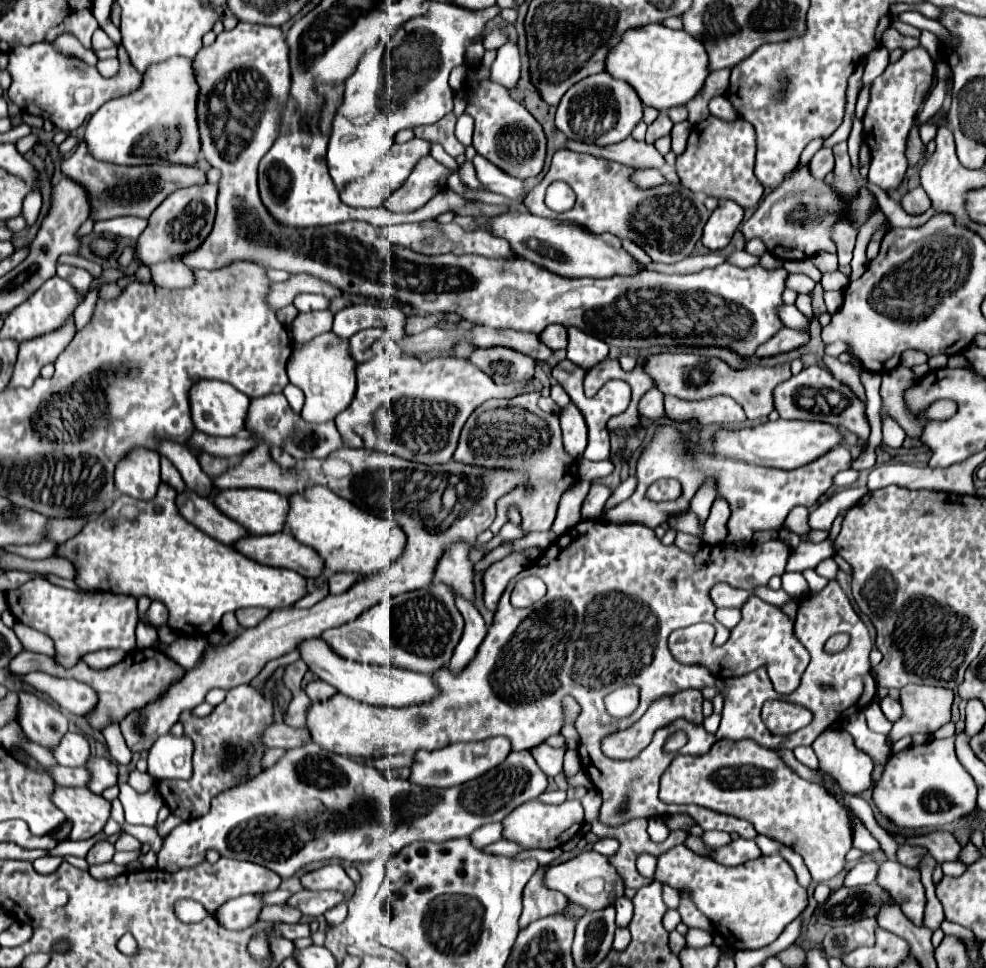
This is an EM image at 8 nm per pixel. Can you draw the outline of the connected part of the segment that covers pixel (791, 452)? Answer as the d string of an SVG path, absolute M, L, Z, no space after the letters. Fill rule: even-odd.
M783 420L777 422L763 422L755 428L741 428L741 430L717 430L713 436L713 454L721 458L741 460L755 466L767 466L767 468L781 468L781 470L793 470L799 466L805 466L813 460L817 460L825 450L831 450L833 446L839 446L843 440L843 434L825 422L805 422L805 420Z

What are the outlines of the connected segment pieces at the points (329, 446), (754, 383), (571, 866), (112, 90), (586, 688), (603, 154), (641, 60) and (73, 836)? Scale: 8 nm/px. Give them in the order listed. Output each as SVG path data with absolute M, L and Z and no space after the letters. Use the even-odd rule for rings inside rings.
M269 394L263 398L251 400L247 420L245 420L245 430L259 442L265 442L269 446L279 446L281 450L289 452L297 462L301 462L305 458L327 458L333 450L343 446L333 420L323 422L323 424L305 422L301 418L301 414L291 410L291 406L283 394Z
M655 354L649 356L645 362L645 372L651 376L651 380L655 382L655 386L669 396L677 396L683 400L703 400L703 398L711 398L711 396L731 396L735 402L739 402L747 414L749 420L757 420L757 418L765 418L769 416L769 412L773 410L773 390L791 378L791 370L789 364L783 366L775 366L775 368L745 368L741 370L731 370L723 360L719 358L703 358L697 354Z
M583 850L581 854L577 854L575 858L567 860L567 862L549 866L545 870L543 884L551 890L563 892L569 900L585 906L587 910L603 910L607 906L613 906L615 898L623 896L623 882L617 876L615 868L609 864L609 858L595 850Z
M49 42L17 46L9 52L7 72L11 74L11 86L7 90L11 102L27 114L51 120L59 130L71 132L79 128L85 118L95 114L107 100L125 96L141 84L139 72L129 62L129 54L119 56L119 72L111 78L103 78L97 68L85 64L75 56L59 54Z
M581 520L569 532L571 534L561 536L551 548L547 548L539 560L531 562L529 566L525 566L525 570L521 570L521 576L533 574L533 576L543 576L543 582L547 580L545 598L525 610L513 608L509 602L509 594L513 590L513 582L517 582L515 576L499 600L499 608L495 612L493 624L489 626L485 640L477 648L475 658L461 672L451 672L449 668L431 672L431 678L439 688L439 694L431 702L405 706L405 708L371 706L337 692L335 696L323 702L311 702L311 706L307 708L307 728L311 740L319 744L323 750L343 754L349 758L383 758L395 754L411 754L415 750L439 750L455 742L485 740L491 736L505 736L511 742L513 750L529 750L545 742L549 736L559 734L563 726L561 698L571 694L573 698L579 700L583 708L579 716L579 736L583 740L583 758L585 758L583 768L593 778L595 788L603 796L603 806L599 814L603 824L619 826L625 824L629 818L657 818L657 816L687 812L697 820L697 824L703 830L737 832L741 838L753 840L757 832L753 824L747 820L721 814L709 808L701 808L695 804L687 804L687 806L665 804L657 796L659 778L675 758L675 754L663 752L663 744L667 736L675 730L685 730L689 742L679 750L679 754L705 754L713 746L715 736L709 734L703 728L703 724L693 724L685 718L677 718L669 726L659 728L653 736L653 742L637 758L625 762L605 758L599 746L603 736L635 724L645 714L649 704L655 702L657 698L671 696L687 688L701 690L709 684L711 686L715 684L715 678L709 674L709 670L705 670L705 666L689 666L677 662L667 648L667 636L677 628L691 626L697 622L709 622L717 630L715 644L721 646L729 638L729 630L721 626L713 616L715 606L713 602L709 602L711 586L723 580L727 580L735 588L745 588L745 590L767 584L771 576L781 576L785 572L785 564L791 554L789 546L785 546L781 540L771 540L765 542L763 546L749 544L739 550L719 544L719 546L703 546L695 556L691 556L685 554L683 550L677 550L677 546L663 546L661 540L655 536L655 532L643 524L611 524L599 520ZM625 684L635 684L641 688L639 708L635 710L635 714L627 718L611 718L605 712L603 698L615 688Z
M631 136L625 138L619 144L613 146L589 146L587 142L567 142L569 150L577 150L577 152L587 152L599 158L607 158L607 160L615 160L621 164L627 164L635 170L645 170L645 168L663 168L665 158L655 150L655 146L647 144L647 142L637 142Z
M661 24L641 26L637 30L625 30L617 46L613 46L605 58L605 72L611 78L625 80L637 92L645 106L667 110L683 106L705 84L709 76L709 58L701 42L685 34L685 30L669 30Z
M55 786L51 798L55 806L63 810L67 820L75 824L67 840L87 840L103 832L111 814L111 802L101 794L93 794L89 788Z

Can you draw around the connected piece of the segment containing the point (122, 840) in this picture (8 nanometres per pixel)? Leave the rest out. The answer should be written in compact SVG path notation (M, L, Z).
M119 836L115 842L115 850L139 850L139 840L135 840L133 836Z

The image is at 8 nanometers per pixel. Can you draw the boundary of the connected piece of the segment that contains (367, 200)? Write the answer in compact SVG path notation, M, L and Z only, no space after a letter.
M413 138L413 140L405 142L405 144L395 144L395 146L391 148L391 152L387 154L387 158L383 160L383 164L381 164L373 174L363 176L363 178L359 178L357 182L347 184L347 186L339 192L339 194L341 194L341 200L343 200L345 204L349 204L349 206L355 206L355 208L377 208L377 206L381 206L381 204L389 198L389 194L395 192L395 190L407 180L407 176L411 174L411 170L415 168L415 164L417 164L423 156L427 156L429 150L431 150L431 144L429 144L427 140L419 140L419 138Z

